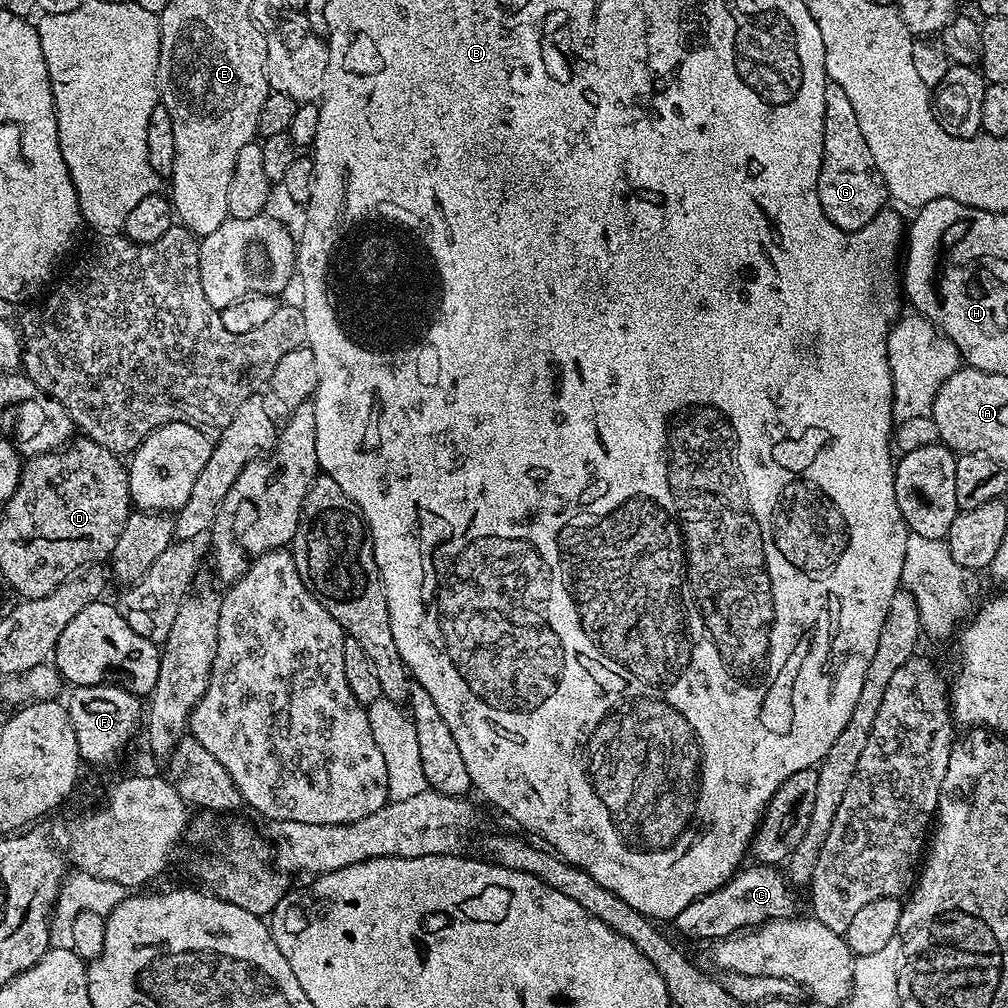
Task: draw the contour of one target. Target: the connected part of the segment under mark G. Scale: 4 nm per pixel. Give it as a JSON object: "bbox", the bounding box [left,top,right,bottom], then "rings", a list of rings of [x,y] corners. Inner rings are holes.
{"bbox":[816,82,889,233],"rings":[[[831,82],[824,87],[824,153],[816,189],[826,218],[830,218],[841,233],[867,229],[871,225],[868,223],[879,214],[884,200],[889,199],[886,182],[878,166],[874,166],[866,138],[862,138],[862,126],[858,126],[854,106],[850,106],[846,90]]]}

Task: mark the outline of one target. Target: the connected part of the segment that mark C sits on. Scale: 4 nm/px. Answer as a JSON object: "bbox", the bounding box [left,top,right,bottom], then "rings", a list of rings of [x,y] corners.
{"bbox":[670,866,796,942],"rings":[[[776,866],[748,867],[741,867],[721,888],[690,902],[682,914],[675,916],[670,924],[676,927],[677,934],[688,940],[715,942],[736,932],[757,928],[768,920],[789,919],[795,913],[792,911],[796,908],[796,900],[792,897],[793,885],[785,880],[783,871]]]}

